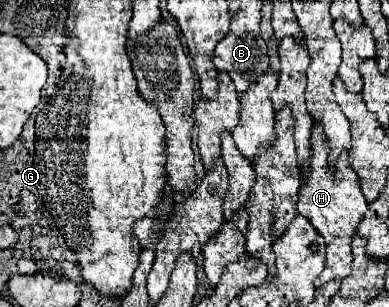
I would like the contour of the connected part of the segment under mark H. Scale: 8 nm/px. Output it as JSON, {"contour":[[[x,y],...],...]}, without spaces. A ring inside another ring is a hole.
{"contour":[[[314,123],[310,143],[312,143],[312,159],[310,159],[308,171],[302,173],[302,185],[298,191],[296,207],[298,207],[298,213],[304,215],[326,241],[326,267],[316,279],[316,287],[320,287],[322,283],[328,283],[332,279],[344,279],[350,275],[350,265],[354,259],[350,241],[356,233],[360,219],[368,209],[368,201],[362,195],[354,169],[348,165],[348,153],[342,151],[338,161],[332,165],[332,169],[328,169],[330,147],[328,147],[328,141],[324,139],[324,129],[320,127],[320,123]]]}

